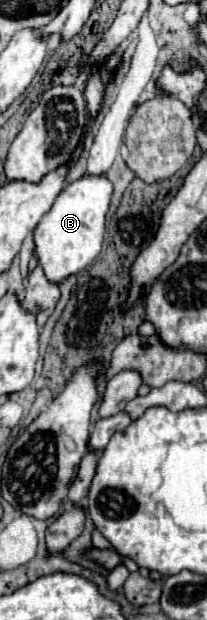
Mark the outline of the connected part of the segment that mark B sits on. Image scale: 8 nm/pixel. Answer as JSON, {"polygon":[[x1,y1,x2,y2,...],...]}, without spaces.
{"polygon":[[86,173,80,179,66,185,66,189,58,195,50,213,42,217,42,221,34,231,34,243,40,265,50,281,60,283,68,275,88,267,100,255,112,191,114,187,104,173,102,175]]}

